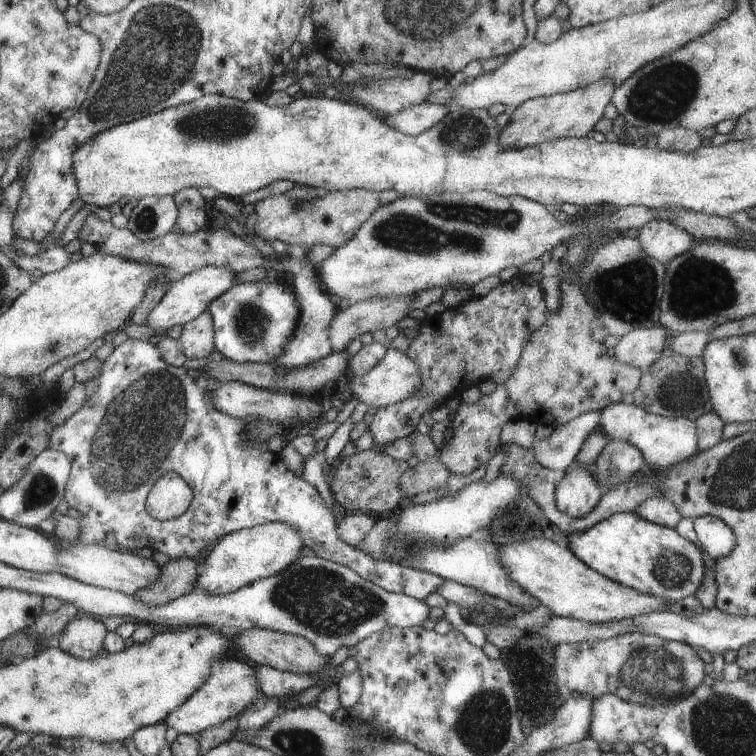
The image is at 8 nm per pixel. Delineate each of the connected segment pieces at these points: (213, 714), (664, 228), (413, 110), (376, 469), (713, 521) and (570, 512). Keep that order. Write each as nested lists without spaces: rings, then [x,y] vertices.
[[[230,659],[217,660],[211,664],[211,674],[205,684],[171,714],[167,714],[167,718],[162,722],[167,728],[177,730],[178,734],[198,736],[209,726],[217,726],[227,718],[243,712],[245,706],[251,706],[251,702],[255,702],[255,698],[259,698],[261,694],[257,680],[254,668],[247,666],[245,662]]]
[[[663,218],[649,220],[638,231],[636,239],[643,252],[663,265],[678,254],[687,252],[687,248],[693,244],[689,232],[683,232],[682,227],[676,227]]]
[[[425,100],[421,104],[409,106],[401,112],[384,116],[383,122],[387,122],[387,126],[391,126],[403,134],[417,136],[423,130],[437,124],[449,111],[450,109],[446,105],[433,104]]]
[[[375,447],[340,457],[338,461],[331,470],[328,486],[333,500],[348,514],[363,512],[380,518],[383,512],[389,512],[399,504],[399,478],[407,469],[407,461],[395,460]]]
[[[703,515],[694,517],[692,524],[697,536],[697,545],[702,547],[711,558],[727,556],[734,550],[734,531],[719,518]]]
[[[574,461],[563,471],[555,484],[554,502],[559,512],[570,518],[583,518],[599,502],[599,488],[591,480],[585,465]]]

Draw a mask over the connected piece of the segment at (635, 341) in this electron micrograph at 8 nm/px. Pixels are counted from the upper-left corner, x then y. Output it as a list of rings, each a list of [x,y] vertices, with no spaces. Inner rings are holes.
[[[659,324],[651,328],[634,328],[619,337],[613,354],[623,364],[645,369],[665,354],[662,351],[666,351],[669,339]]]

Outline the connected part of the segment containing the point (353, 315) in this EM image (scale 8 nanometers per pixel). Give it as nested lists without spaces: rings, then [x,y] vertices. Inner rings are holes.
[[[411,297],[366,298],[355,302],[346,309],[339,309],[327,332],[331,334],[331,346],[335,351],[343,351],[355,336],[365,332],[373,333],[384,328],[394,331],[394,325],[407,317],[410,311]]]

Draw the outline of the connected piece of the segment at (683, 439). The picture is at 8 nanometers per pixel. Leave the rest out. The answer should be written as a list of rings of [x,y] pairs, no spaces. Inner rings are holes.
[[[629,399],[614,401],[601,409],[598,430],[606,438],[621,440],[635,446],[641,452],[644,464],[653,470],[665,470],[680,464],[698,450],[698,430],[694,421],[653,414]]]

